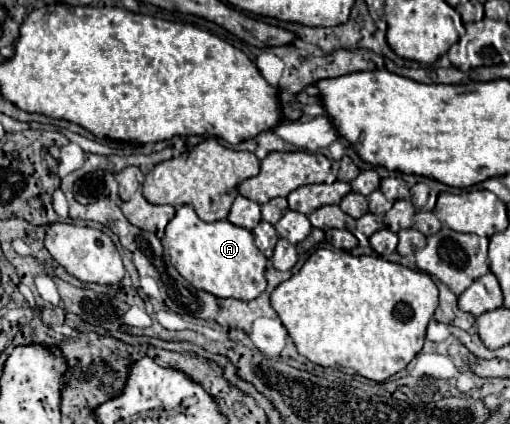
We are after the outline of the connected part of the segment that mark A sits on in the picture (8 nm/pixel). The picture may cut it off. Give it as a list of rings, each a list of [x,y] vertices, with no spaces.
[[[191,205],[177,209],[175,217],[165,228],[162,239],[165,251],[171,255],[175,269],[195,287],[215,297],[233,297],[251,301],[259,297],[265,287],[265,263],[267,257],[255,247],[253,233],[229,223],[227,219],[205,223],[197,217]]]

